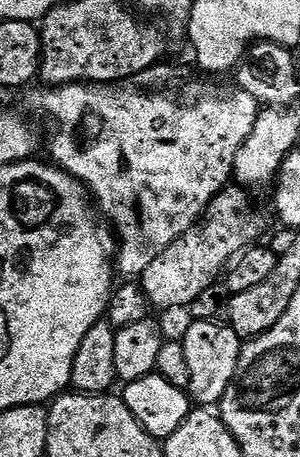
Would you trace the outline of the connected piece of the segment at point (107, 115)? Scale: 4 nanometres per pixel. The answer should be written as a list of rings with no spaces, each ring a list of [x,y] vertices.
[[[69,83],[66,87],[37,91],[29,103],[37,111],[45,110],[57,122],[48,158],[85,187],[95,200],[96,210],[111,224],[119,240],[116,270],[125,277],[140,277],[155,257],[198,226],[210,201],[230,186],[235,155],[251,135],[259,104],[251,93],[228,91],[225,87],[205,87],[194,99],[172,99],[165,95],[169,93],[150,93],[145,89],[121,90],[125,89]]]

